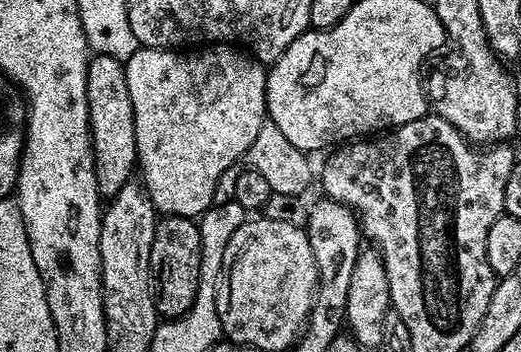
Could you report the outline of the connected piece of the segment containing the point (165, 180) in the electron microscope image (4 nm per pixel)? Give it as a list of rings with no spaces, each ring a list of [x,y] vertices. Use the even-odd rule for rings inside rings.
[[[216,44],[195,52],[139,48],[124,62],[124,71],[126,88],[130,88],[130,104],[134,108],[138,174],[141,174],[139,177],[148,192],[148,199],[161,215],[177,214],[199,219],[213,205],[220,177],[236,161],[239,163],[243,159],[266,119],[268,70],[265,63],[232,44]]]

